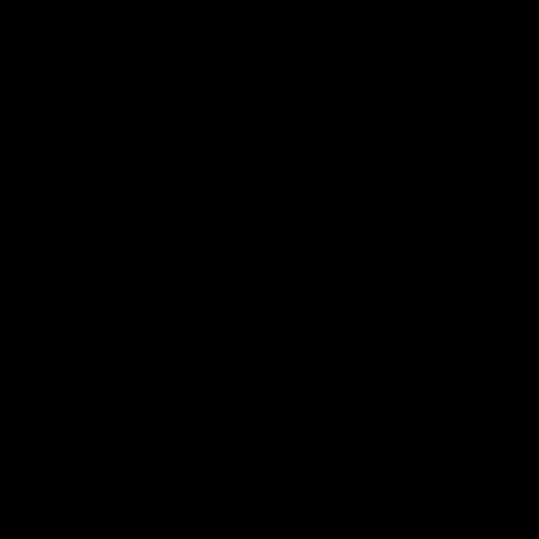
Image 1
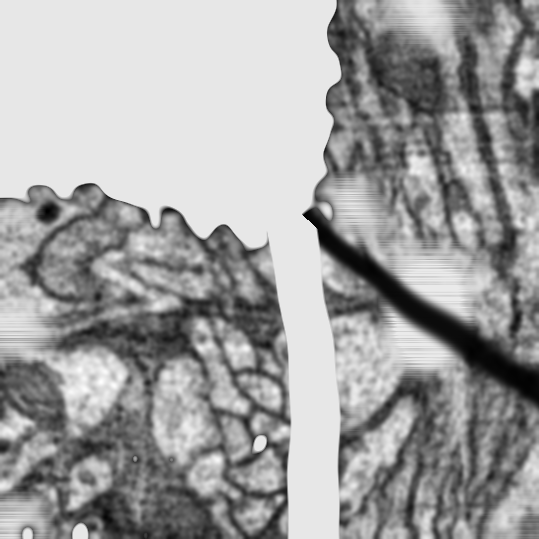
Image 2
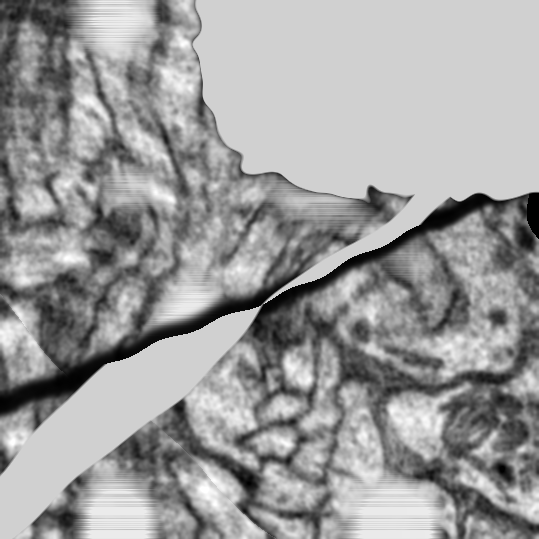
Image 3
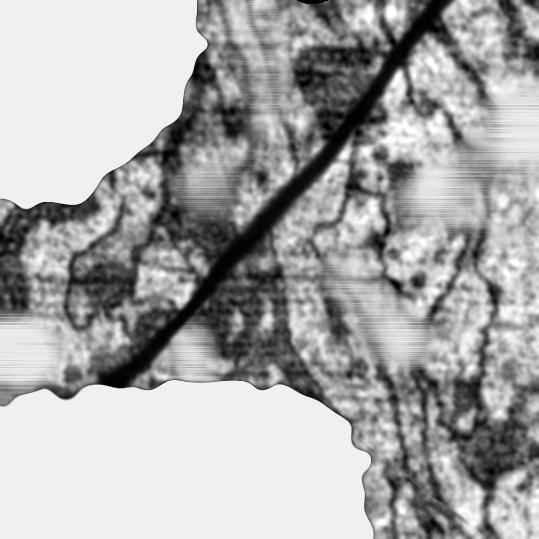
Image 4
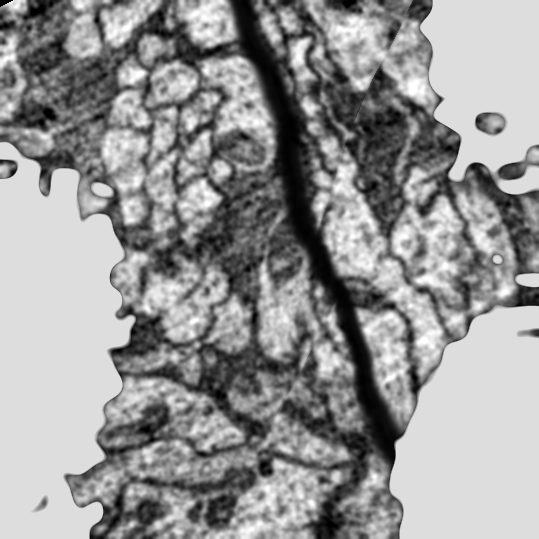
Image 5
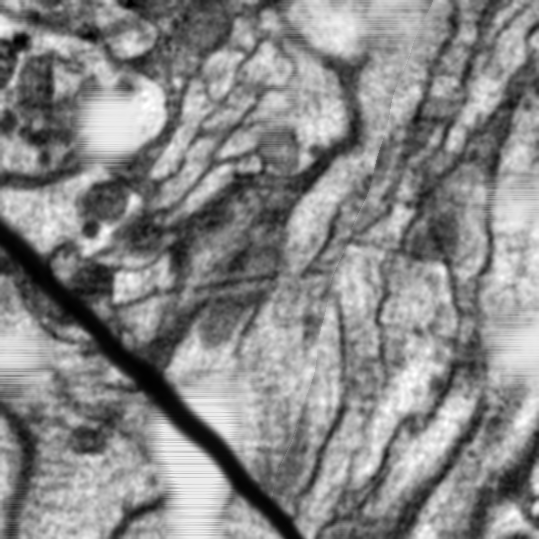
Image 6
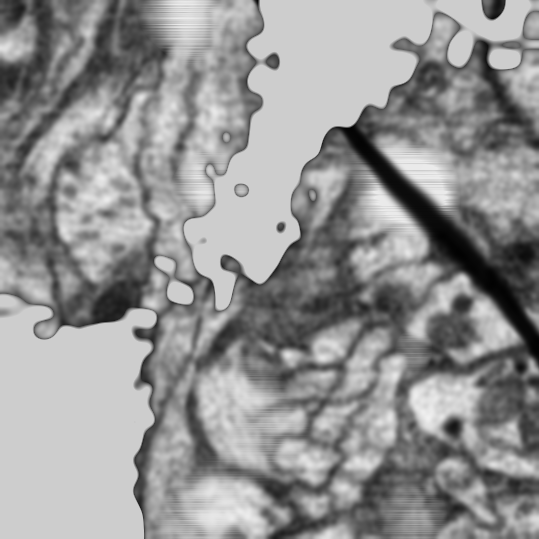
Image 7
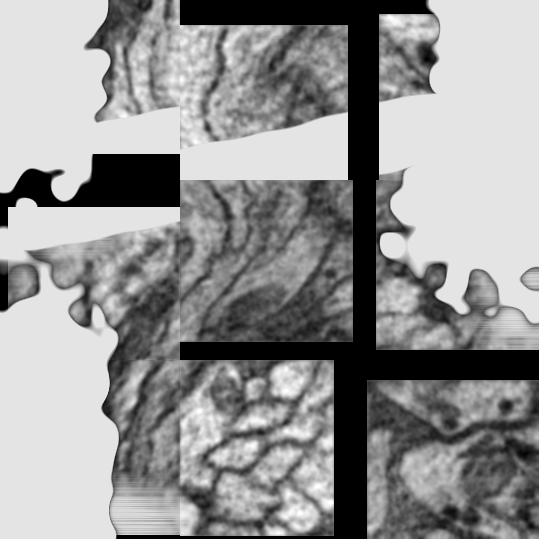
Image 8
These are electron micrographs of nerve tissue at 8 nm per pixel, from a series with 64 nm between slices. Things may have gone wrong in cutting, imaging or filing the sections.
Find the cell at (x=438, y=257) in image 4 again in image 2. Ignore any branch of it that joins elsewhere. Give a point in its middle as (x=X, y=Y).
(x=426, y=198)

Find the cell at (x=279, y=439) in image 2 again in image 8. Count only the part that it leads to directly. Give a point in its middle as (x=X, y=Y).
(x=238, y=454)

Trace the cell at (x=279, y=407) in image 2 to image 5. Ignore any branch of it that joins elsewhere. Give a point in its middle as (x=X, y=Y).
(x=192, y=161)

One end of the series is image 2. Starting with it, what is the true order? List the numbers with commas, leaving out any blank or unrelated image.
2, 3, 8, 5, 7, 6, 4

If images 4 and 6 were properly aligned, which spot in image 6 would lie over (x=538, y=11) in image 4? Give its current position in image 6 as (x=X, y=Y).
(x=506, y=538)

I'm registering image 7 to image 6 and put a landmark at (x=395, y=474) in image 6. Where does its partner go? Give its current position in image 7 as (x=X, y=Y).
(x=117, y=87)

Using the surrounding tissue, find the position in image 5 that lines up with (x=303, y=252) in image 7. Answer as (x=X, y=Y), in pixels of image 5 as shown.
(x=264, y=272)

